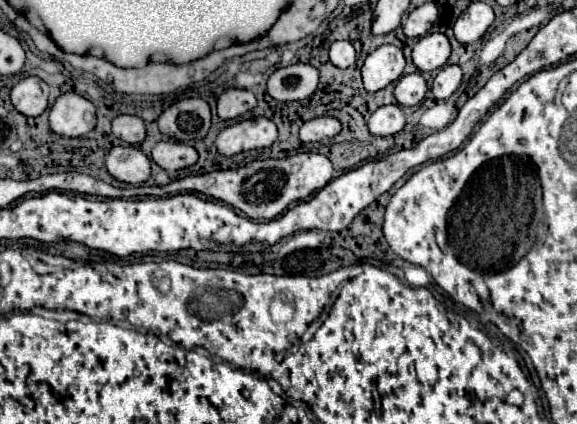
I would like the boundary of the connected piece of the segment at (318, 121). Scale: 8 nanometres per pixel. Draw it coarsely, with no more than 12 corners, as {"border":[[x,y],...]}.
{"border":[[332,116],[308,120],[300,128],[302,142],[318,142],[340,134]]}

